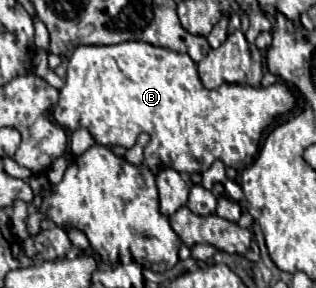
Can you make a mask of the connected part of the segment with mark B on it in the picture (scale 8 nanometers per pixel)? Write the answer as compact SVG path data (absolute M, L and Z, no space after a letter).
M120 42L112 46L76 46L70 54L66 66L66 82L60 88L60 98L56 108L52 108L52 118L58 126L74 132L86 128L96 144L102 146L134 146L140 132L150 134L150 142L144 150L144 162L148 158L148 168L158 174L162 166L174 168L178 172L204 172L214 160L222 160L224 166L244 170L254 162L260 148L262 134L274 116L284 114L294 108L292 92L276 82L268 88L254 88L246 84L222 84L216 90L206 90L198 78L196 64L188 54L152 46L148 42Z

